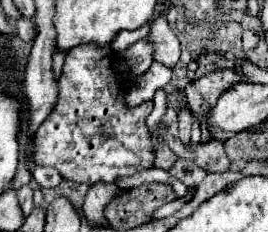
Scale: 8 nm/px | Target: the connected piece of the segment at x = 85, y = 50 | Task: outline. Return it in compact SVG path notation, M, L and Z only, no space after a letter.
M80 45L78 49L70 49L66 55L62 75L58 79L60 93L58 103L48 115L48 119L38 127L34 135L34 161L44 167L54 167L60 171L64 179L96 185L96 183L116 183L122 177L136 175L144 169L154 167L154 145L146 129L146 117L154 109L154 101L144 101L142 105L128 107L126 103L126 89L128 83L118 79L118 73L114 71L114 61L118 53L114 53L110 47L98 49L98 45Z

